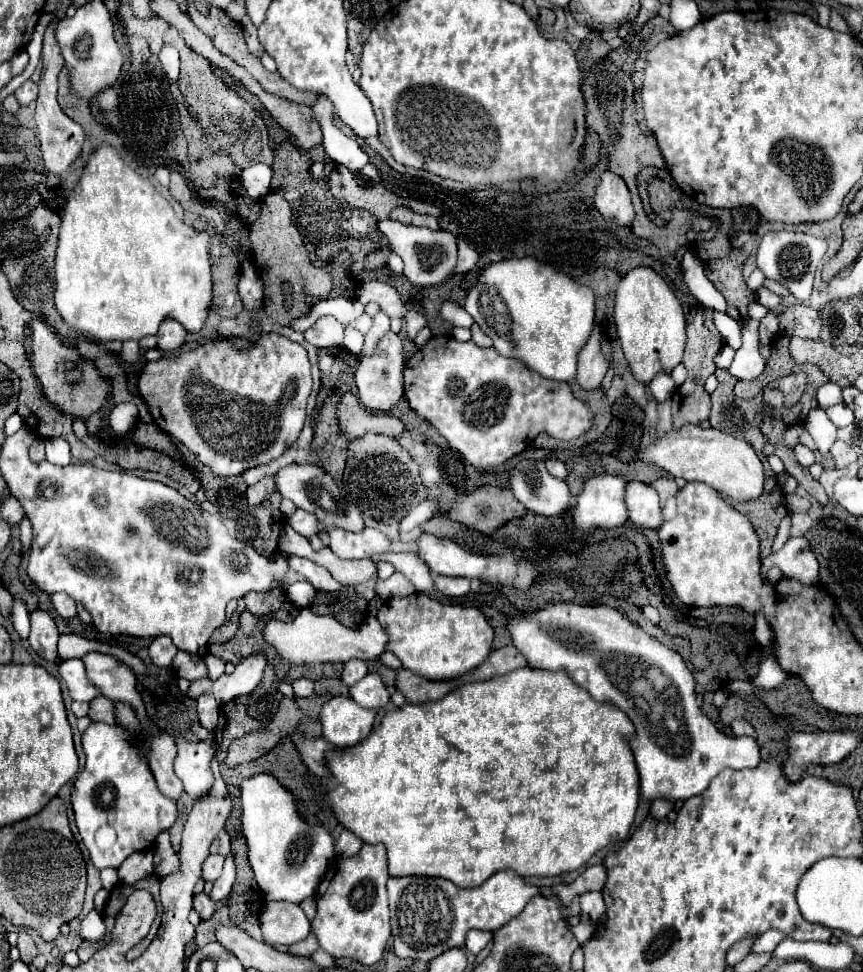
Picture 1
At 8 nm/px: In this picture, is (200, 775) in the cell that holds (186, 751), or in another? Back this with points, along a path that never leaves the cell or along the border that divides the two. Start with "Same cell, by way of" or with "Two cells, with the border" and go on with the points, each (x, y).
Same cell, by way of (198, 775)

